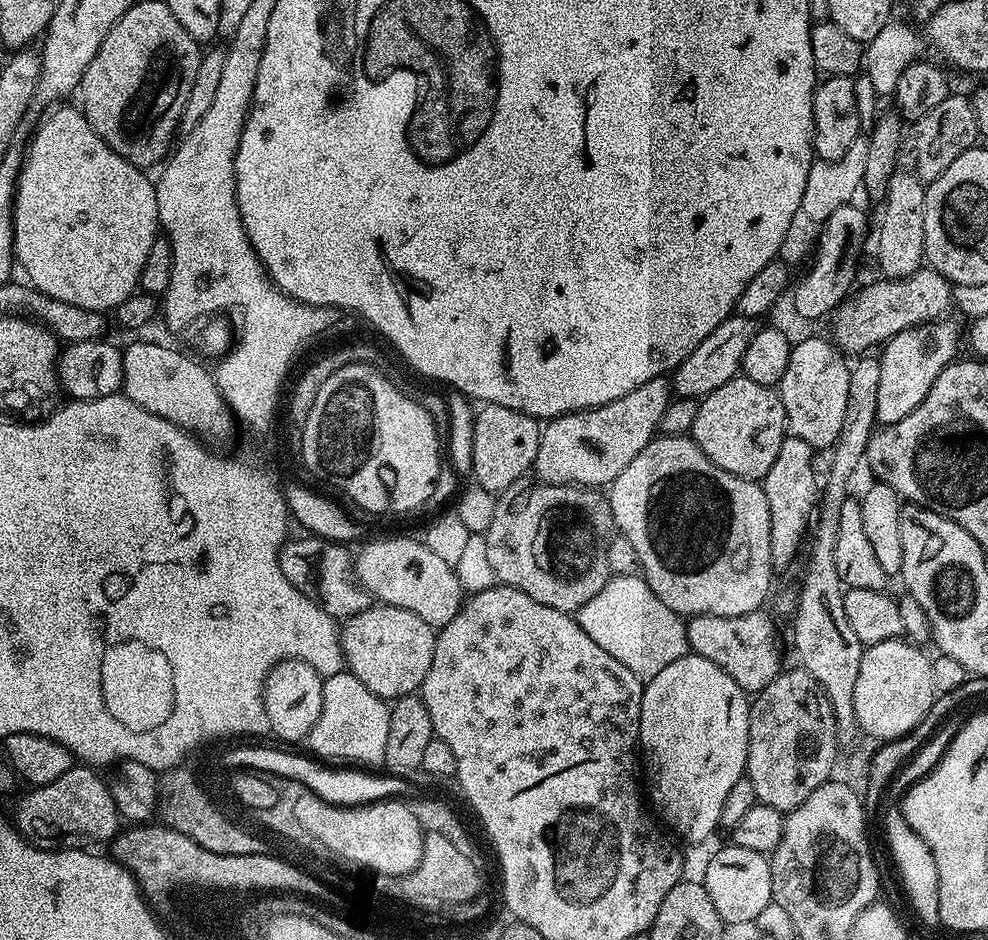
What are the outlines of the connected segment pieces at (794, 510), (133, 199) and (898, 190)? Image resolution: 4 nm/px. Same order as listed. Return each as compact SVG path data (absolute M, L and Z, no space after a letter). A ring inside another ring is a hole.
M785 435L778 458L774 458L774 466L770 466L762 481L766 502L770 502L770 558L776 570L795 562L818 504L818 476L816 480L816 460L812 456L814 449L802 438Z
M57 107L40 124L40 129L32 136L32 145L27 145L24 162L20 170L20 181L16 184L16 198L13 204L13 229L15 244L13 255L17 263L24 268L27 281L37 291L46 293L52 300L69 302L70 305L82 306L91 312L110 312L131 297L139 287L142 265L150 254L150 247L160 234L157 206L157 192L153 181L147 180L145 171L119 156L113 148L90 126L83 111Z
M898 170L890 178L886 198L882 202L884 217L880 220L880 233L876 236L876 264L890 280L901 280L914 274L925 263L924 215L926 214L925 185L915 171Z

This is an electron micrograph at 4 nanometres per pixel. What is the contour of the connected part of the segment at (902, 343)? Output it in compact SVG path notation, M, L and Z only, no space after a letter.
M952 318L931 320L928 324L902 330L890 338L878 356L882 375L878 381L877 425L902 422L910 410L917 408L926 398L930 386L934 386L938 374L942 374L944 367L957 359L956 351L960 344L962 348L962 328L960 332Z

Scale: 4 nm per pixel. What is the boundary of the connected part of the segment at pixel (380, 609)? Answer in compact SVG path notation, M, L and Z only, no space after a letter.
M389 604L369 606L358 614L343 621L340 633L340 650L344 653L347 671L352 672L366 690L381 696L386 702L395 702L401 696L413 695L423 685L426 674L430 670L430 662L434 658L436 632L418 614L410 610L395 608Z

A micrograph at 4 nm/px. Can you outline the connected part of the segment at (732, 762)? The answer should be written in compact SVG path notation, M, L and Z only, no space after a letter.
M686 655L678 658L678 662L670 662L670 666L666 666L666 670L662 670L659 674L654 674L654 678L646 681L644 693L642 694L642 714L640 715L640 739L638 741L639 751L642 753L642 772L648 775L648 792L646 788L646 796L649 801L660 807L660 812L664 815L664 820L677 832L680 836L685 836L688 840L704 840L711 834L720 824L720 815L722 814L722 806L726 806L726 796L730 794L730 788L734 786L734 782L738 782L746 772L748 767L748 710L750 707L749 697L738 686L738 682L734 682L734 678L730 678L730 674L726 674L718 666L714 666L714 662L710 662L701 656Z

